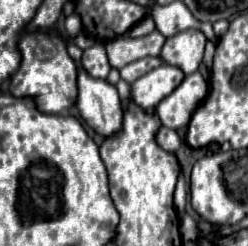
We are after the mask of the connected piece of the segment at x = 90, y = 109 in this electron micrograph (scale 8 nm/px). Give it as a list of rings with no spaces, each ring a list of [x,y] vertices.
[[[78,72],[78,102],[84,122],[102,138],[114,136],[122,130],[124,110],[114,86],[106,80],[94,80],[86,72]]]

